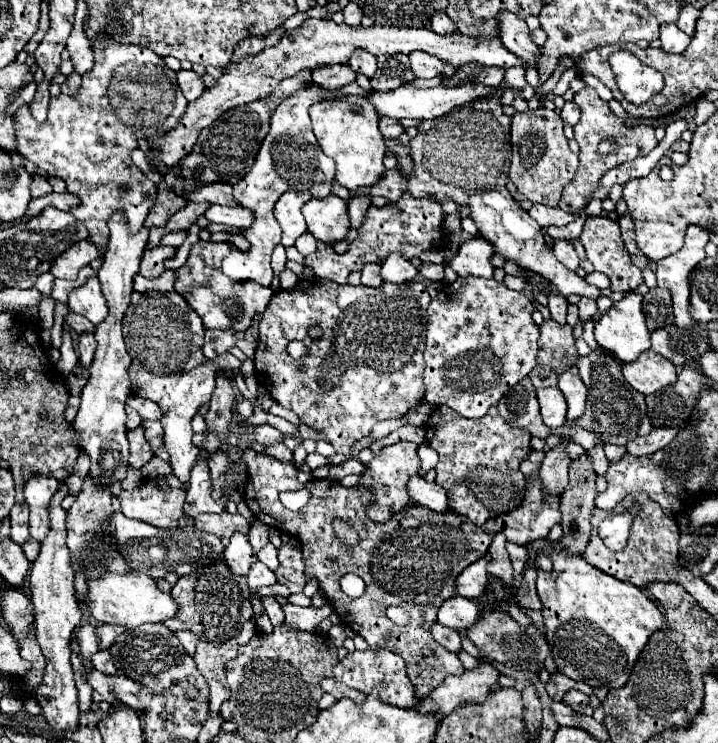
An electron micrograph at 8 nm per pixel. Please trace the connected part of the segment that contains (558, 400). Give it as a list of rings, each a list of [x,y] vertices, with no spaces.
[[[553,387],[553,389],[537,389],[537,399],[541,405],[541,417],[543,423],[551,429],[557,429],[565,423],[565,413],[567,413],[567,403],[563,393]]]

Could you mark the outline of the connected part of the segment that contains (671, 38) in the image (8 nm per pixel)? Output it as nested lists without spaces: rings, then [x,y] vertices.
[[[671,23],[661,25],[661,37],[659,39],[661,39],[663,49],[667,53],[681,53],[689,45],[689,35],[685,35],[683,31],[679,31],[679,27],[671,25]]]

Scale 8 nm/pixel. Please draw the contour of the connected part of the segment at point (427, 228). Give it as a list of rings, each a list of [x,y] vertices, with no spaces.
[[[403,195],[397,203],[389,203],[385,207],[369,207],[363,225],[359,227],[357,239],[343,255],[337,255],[333,247],[325,247],[325,243],[317,243],[317,253],[309,255],[305,259],[305,265],[309,265],[315,275],[345,285],[351,271],[361,271],[365,263],[381,263],[389,253],[401,253],[407,259],[413,259],[431,247],[441,247],[445,243],[443,219],[445,213],[441,209],[441,203],[437,203],[435,199],[413,199],[409,195]]]

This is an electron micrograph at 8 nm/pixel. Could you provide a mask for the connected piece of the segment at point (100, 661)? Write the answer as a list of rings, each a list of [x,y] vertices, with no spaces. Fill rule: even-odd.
[[[105,649],[105,651],[97,651],[97,653],[91,657],[91,665],[93,665],[95,669],[99,669],[99,671],[107,673],[107,675],[117,673],[117,667],[115,667],[115,665],[113,665],[113,661],[111,661],[109,649]]]

